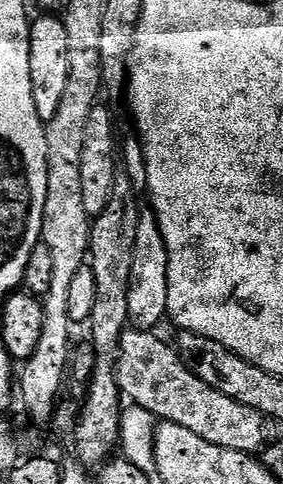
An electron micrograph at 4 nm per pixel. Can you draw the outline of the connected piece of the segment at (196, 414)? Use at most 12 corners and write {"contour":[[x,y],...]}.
{"contour":[[151,333],[124,336],[120,392],[226,451],[258,454],[266,418]]}

